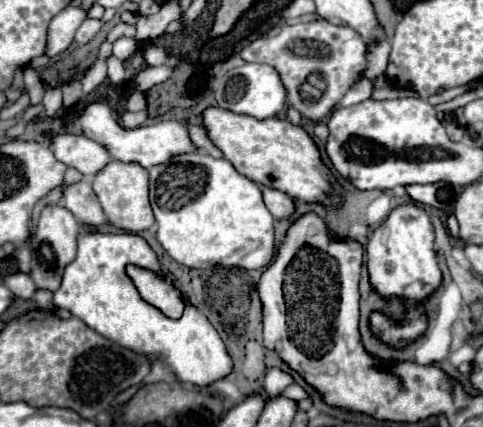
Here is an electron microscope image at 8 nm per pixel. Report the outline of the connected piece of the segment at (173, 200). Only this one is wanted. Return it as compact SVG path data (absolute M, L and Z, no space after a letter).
M192 151L192 153L182 153L182 155L174 155L170 161L162 163L162 165L154 165L148 169L150 171L150 203L152 203L152 211L154 211L154 217L156 217L156 225L158 225L158 231L156 231L156 239L160 241L160 245L164 247L164 251L178 263L186 265L186 267L196 267L196 269L206 269L206 267L216 267L216 265L222 265L222 267L244 267L244 269L260 269L264 265L268 265L272 261L272 255L274 255L274 217L268 213L262 197L260 197L260 187L250 181L248 177L240 175L226 159L214 159L206 153L198 153L198 151Z

